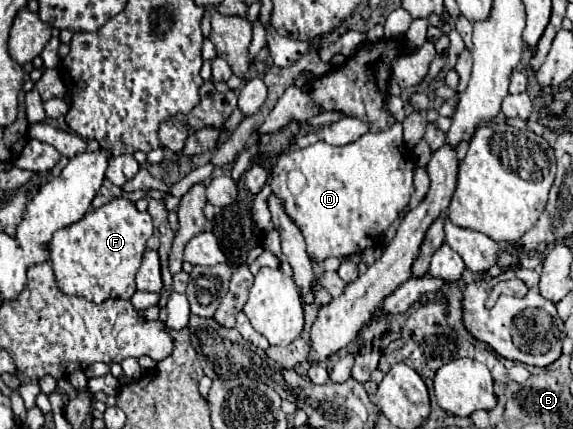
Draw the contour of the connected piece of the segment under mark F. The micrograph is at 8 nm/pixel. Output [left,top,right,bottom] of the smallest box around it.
[50,197,152,303]

